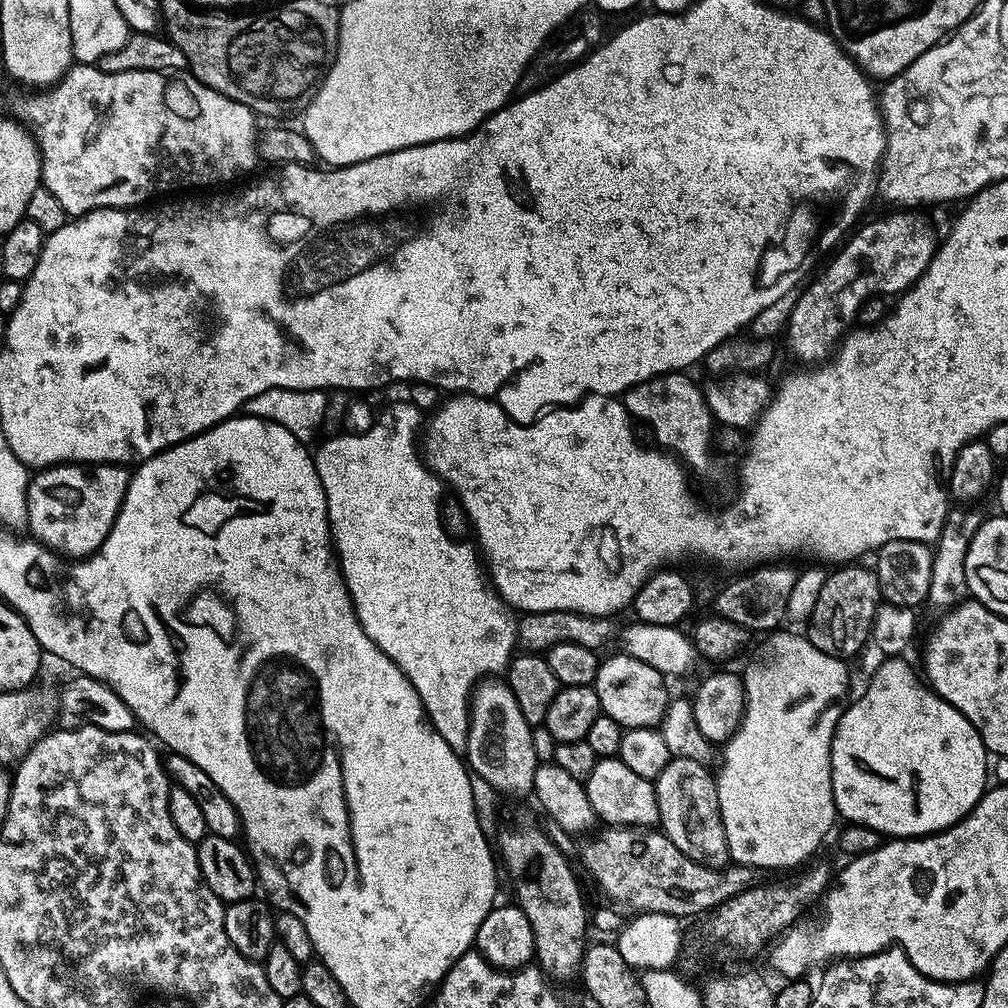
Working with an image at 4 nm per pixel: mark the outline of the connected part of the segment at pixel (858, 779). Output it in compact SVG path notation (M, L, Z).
M888 658L885 664L880 664L876 668L876 673L872 676L872 681L868 684L868 689L847 705L834 730L832 739L832 753L830 762L832 763L832 793L836 803L837 813L841 817L848 819L847 823L861 828L873 828L877 834L883 834L888 838L919 838L931 836L937 832L943 832L945 828L951 828L971 812L990 784L990 753L988 747L982 742L978 730L969 720L960 713L954 706L950 706L941 696L936 695L931 687L925 684L923 679L916 677L916 672L907 664L904 658Z

